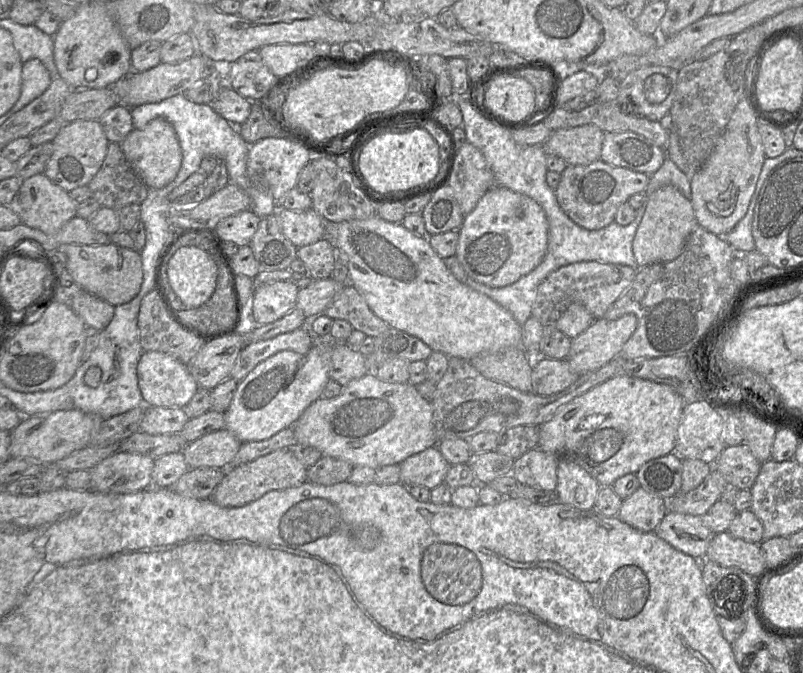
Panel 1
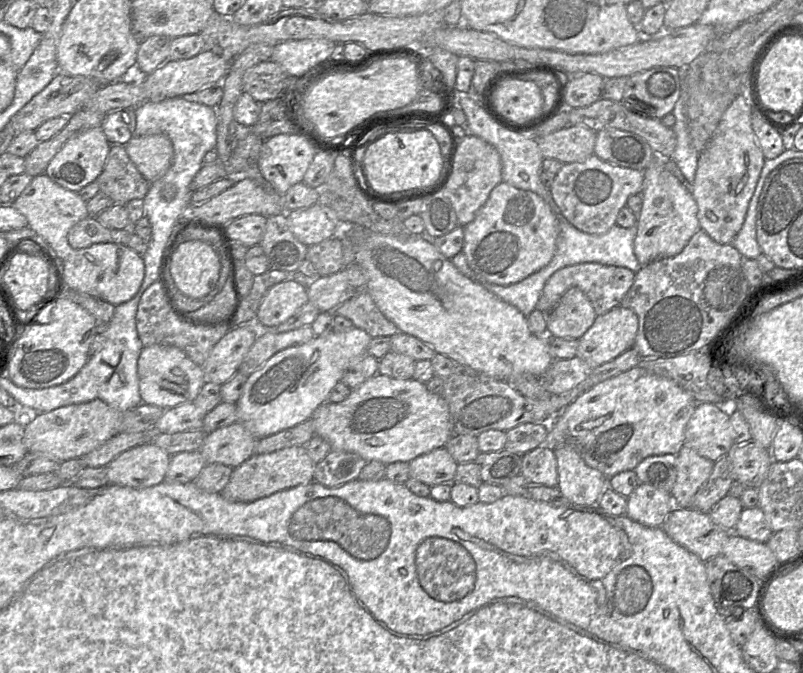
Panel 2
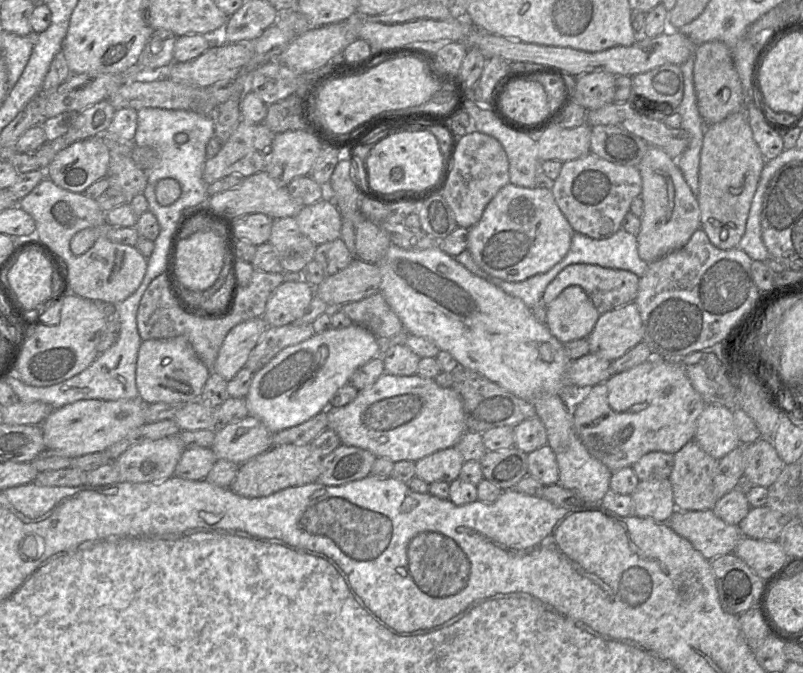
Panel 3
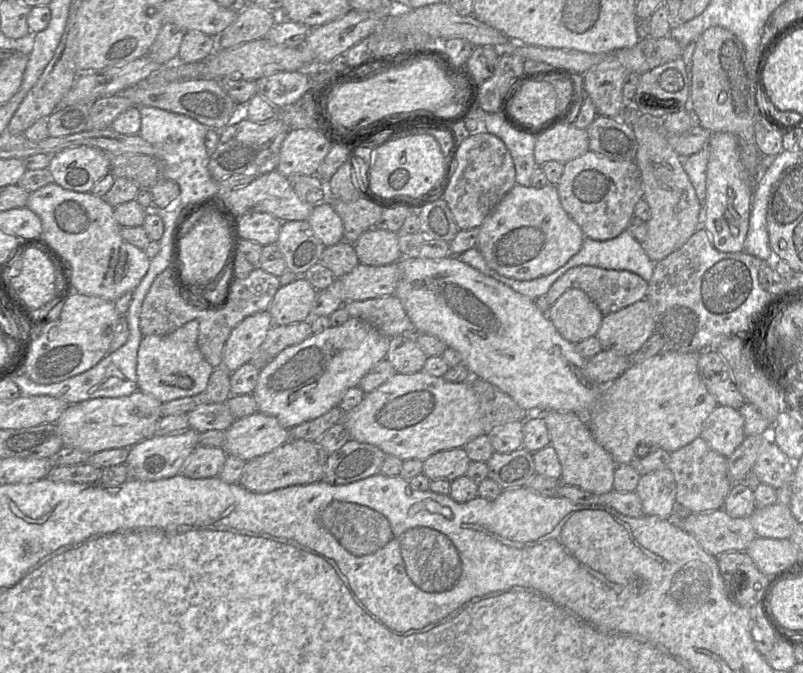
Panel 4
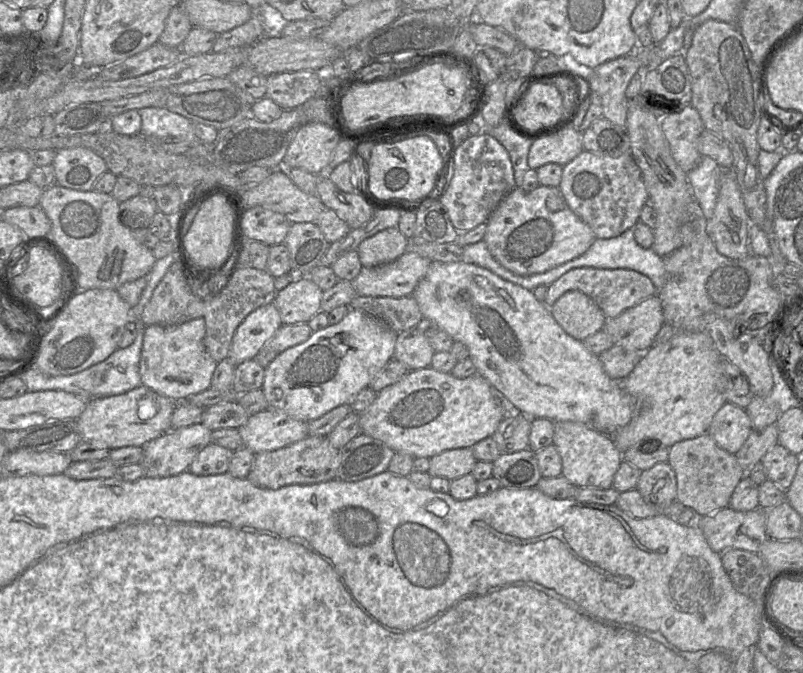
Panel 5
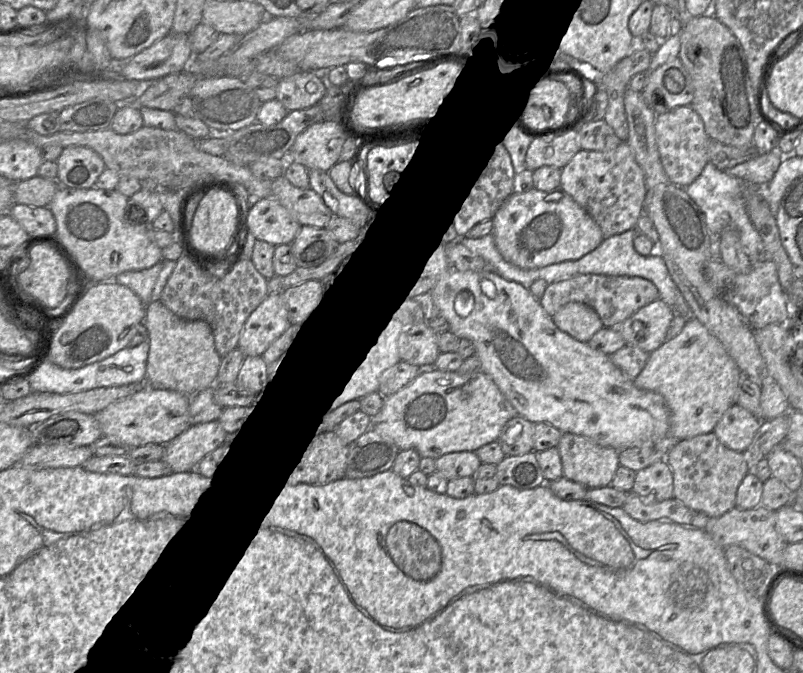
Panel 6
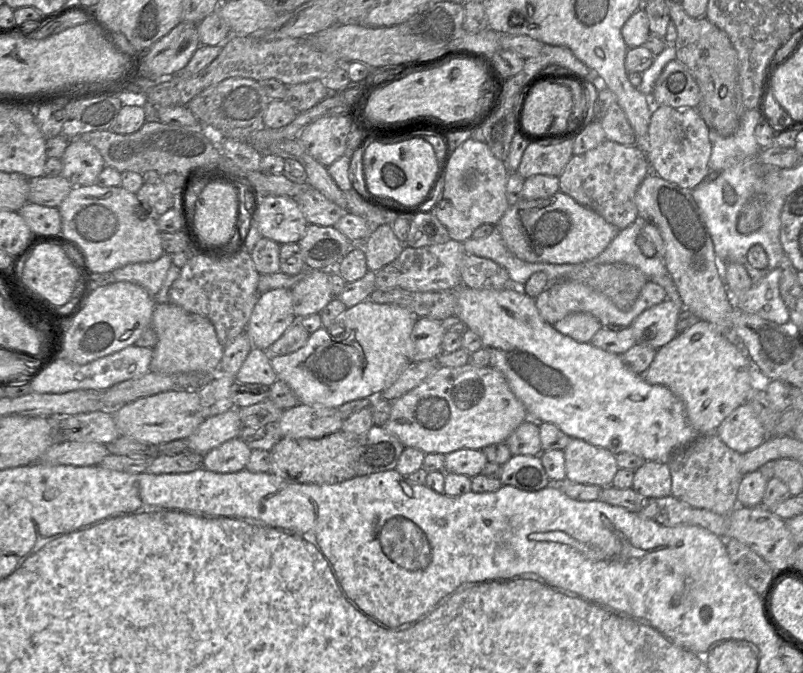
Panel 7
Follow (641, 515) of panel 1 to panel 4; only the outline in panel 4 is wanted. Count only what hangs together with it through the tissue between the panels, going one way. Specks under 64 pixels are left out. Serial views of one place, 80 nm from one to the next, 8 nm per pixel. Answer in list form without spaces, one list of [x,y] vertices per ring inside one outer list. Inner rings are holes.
[[[669,468],[642,475],[635,492],[641,499],[643,515],[672,517],[676,506],[676,482]]]

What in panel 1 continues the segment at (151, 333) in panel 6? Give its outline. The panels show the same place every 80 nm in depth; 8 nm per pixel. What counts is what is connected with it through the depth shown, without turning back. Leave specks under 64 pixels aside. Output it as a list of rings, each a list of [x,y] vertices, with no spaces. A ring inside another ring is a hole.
[[[157,351],[142,353],[137,366],[137,378],[145,406],[184,409],[199,389],[186,364]]]

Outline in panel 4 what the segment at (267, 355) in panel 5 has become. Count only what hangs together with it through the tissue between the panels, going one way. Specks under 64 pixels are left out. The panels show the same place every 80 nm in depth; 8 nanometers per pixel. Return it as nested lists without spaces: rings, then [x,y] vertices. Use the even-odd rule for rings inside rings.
[[[310,321],[273,325],[249,363],[262,369],[286,347],[301,343],[312,333]]]

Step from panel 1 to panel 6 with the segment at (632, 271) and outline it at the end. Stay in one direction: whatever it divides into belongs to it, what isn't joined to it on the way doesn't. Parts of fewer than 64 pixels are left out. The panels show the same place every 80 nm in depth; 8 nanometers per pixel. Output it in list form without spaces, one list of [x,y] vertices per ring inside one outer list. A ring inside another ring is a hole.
[[[583,274],[551,283],[539,299],[541,306],[551,317],[569,302],[584,303],[599,315],[604,327],[617,328],[640,308],[660,299],[657,287],[651,281],[637,276]]]

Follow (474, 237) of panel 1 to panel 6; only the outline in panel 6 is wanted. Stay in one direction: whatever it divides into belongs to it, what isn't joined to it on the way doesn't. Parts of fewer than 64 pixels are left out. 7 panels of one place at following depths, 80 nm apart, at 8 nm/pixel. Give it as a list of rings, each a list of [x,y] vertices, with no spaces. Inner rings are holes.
[[[532,188],[524,193],[511,194],[492,218],[492,235],[498,251],[505,260],[523,269],[577,260],[596,249],[605,239],[600,226],[572,196],[565,193],[559,201],[554,202],[546,200],[549,193]]]

